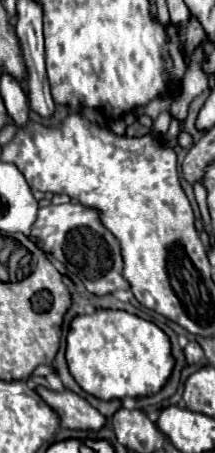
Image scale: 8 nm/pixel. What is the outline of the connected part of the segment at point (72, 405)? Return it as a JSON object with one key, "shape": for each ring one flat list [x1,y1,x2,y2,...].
{"shape":[[37,387,35,391,59,415,61,427,97,431,105,425,105,417,95,407,91,407,83,397,71,393,69,389,55,393,47,387]]}

